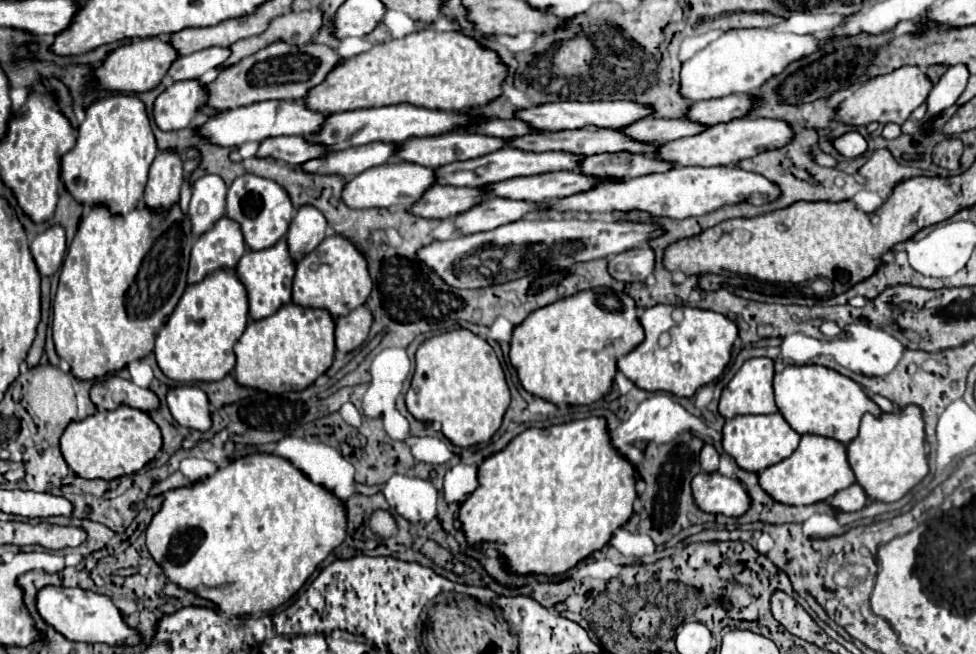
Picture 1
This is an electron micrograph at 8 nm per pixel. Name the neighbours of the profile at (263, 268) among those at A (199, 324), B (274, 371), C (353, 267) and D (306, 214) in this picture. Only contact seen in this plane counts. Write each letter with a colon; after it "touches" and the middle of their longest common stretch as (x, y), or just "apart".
A: touches (245, 292)
B: touches (270, 314)
C: touches (292, 282)
D: touches (288, 252)

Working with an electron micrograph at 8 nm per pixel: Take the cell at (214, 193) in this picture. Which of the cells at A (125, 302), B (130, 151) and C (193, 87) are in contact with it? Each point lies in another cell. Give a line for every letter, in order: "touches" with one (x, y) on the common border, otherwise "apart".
A: touches (190, 226)
B: apart
C: apart

